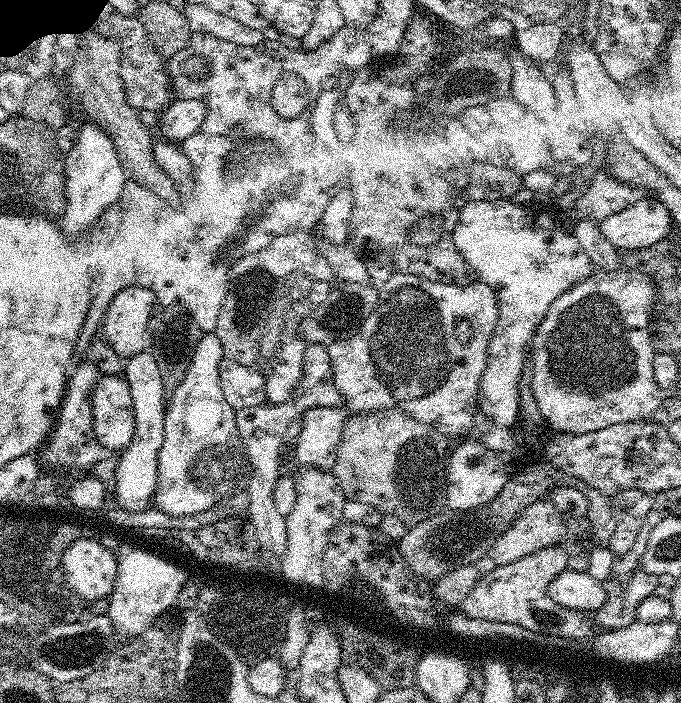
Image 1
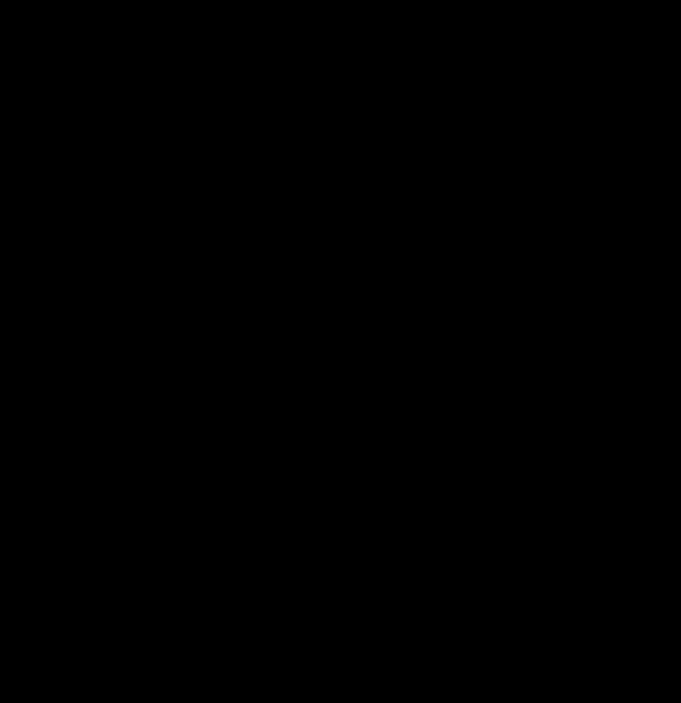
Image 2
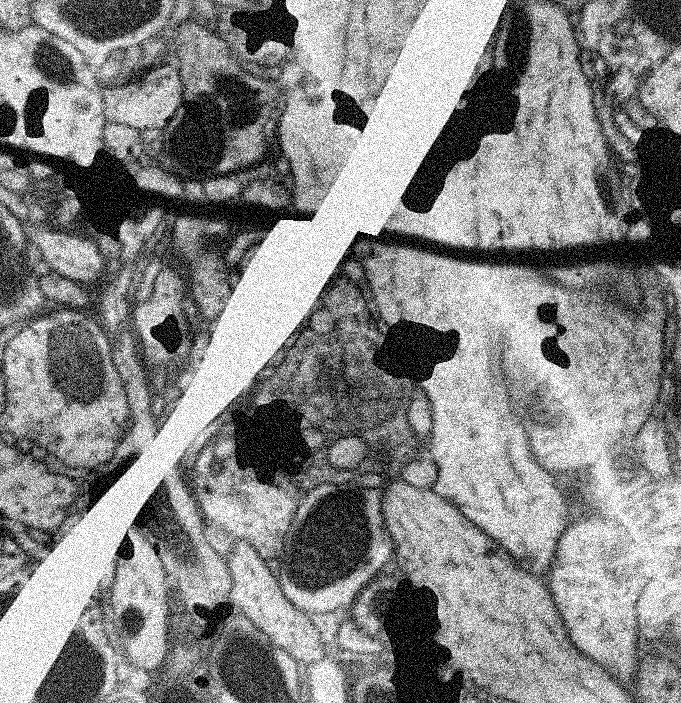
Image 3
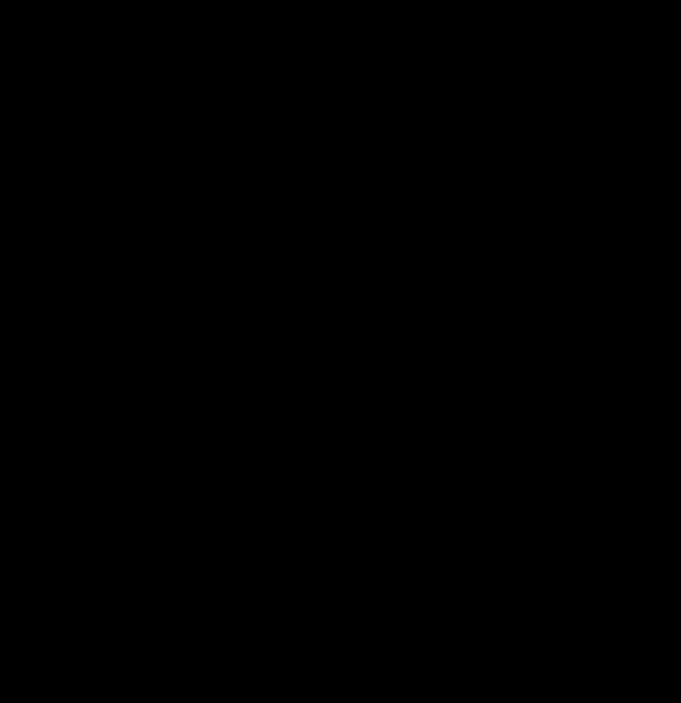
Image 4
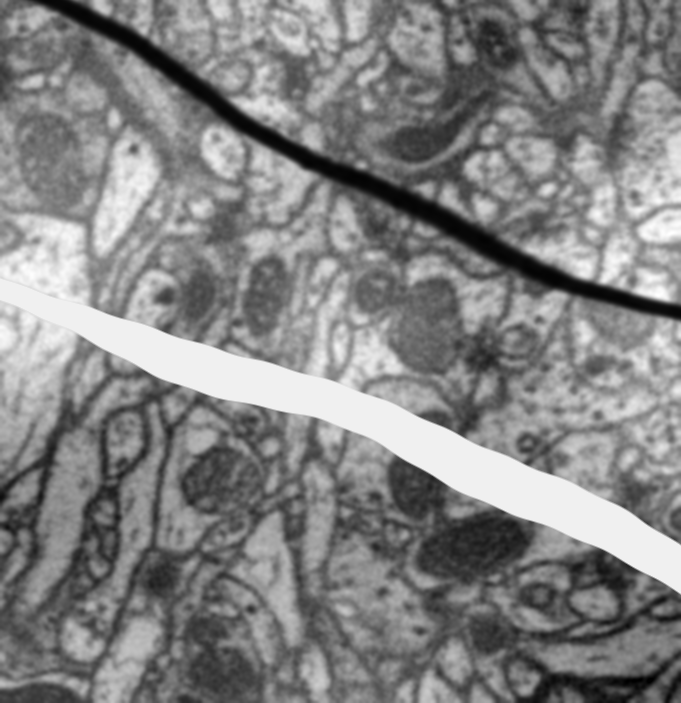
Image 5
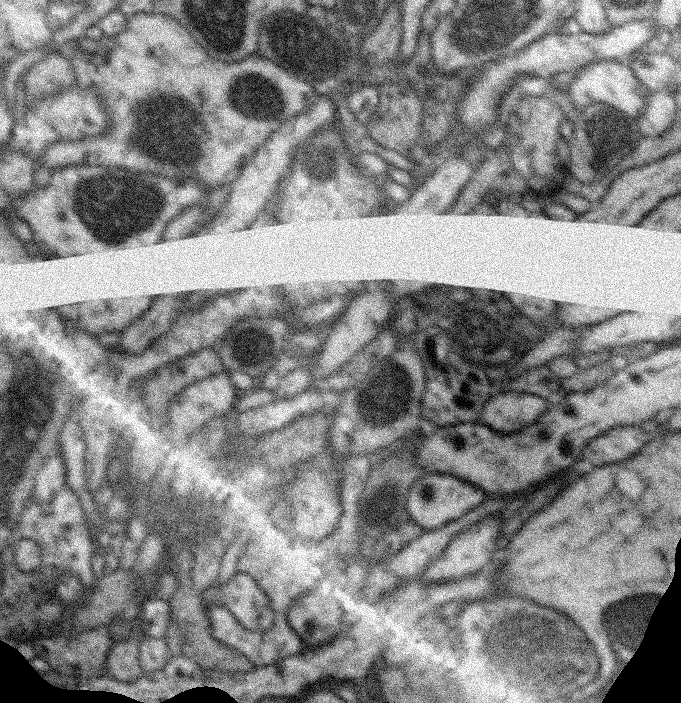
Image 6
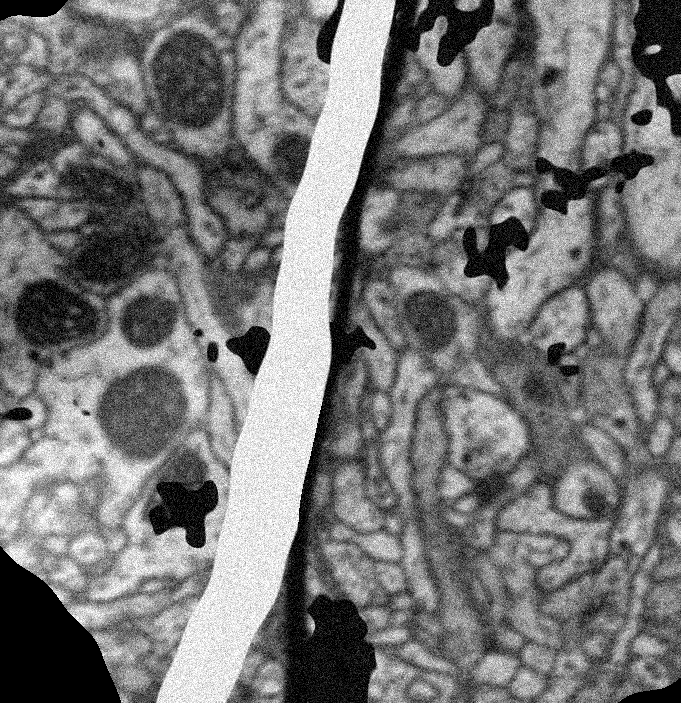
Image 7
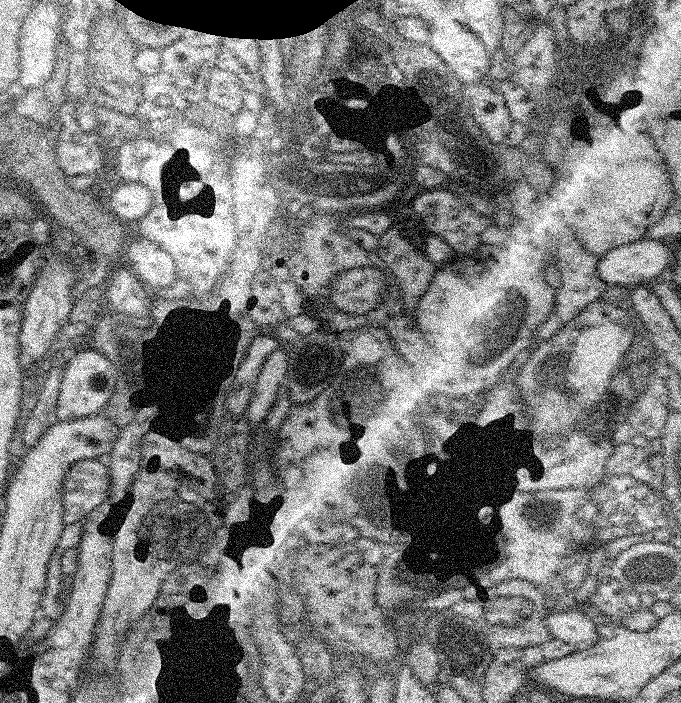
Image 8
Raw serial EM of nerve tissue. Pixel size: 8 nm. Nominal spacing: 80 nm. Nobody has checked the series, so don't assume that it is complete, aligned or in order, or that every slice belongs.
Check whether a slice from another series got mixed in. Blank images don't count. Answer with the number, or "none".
3

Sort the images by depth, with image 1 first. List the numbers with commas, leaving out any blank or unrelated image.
1, 5, 8, 6, 7

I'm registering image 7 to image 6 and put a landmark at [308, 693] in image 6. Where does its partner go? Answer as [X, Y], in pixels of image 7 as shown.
[654, 535]

